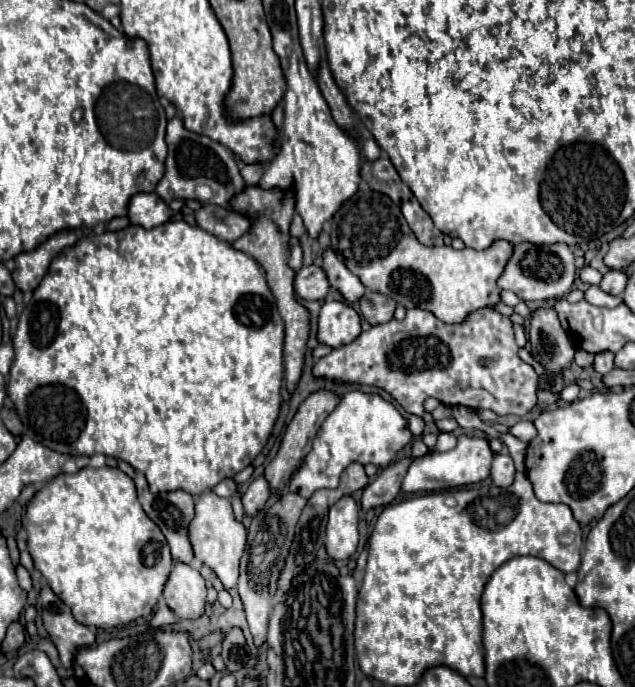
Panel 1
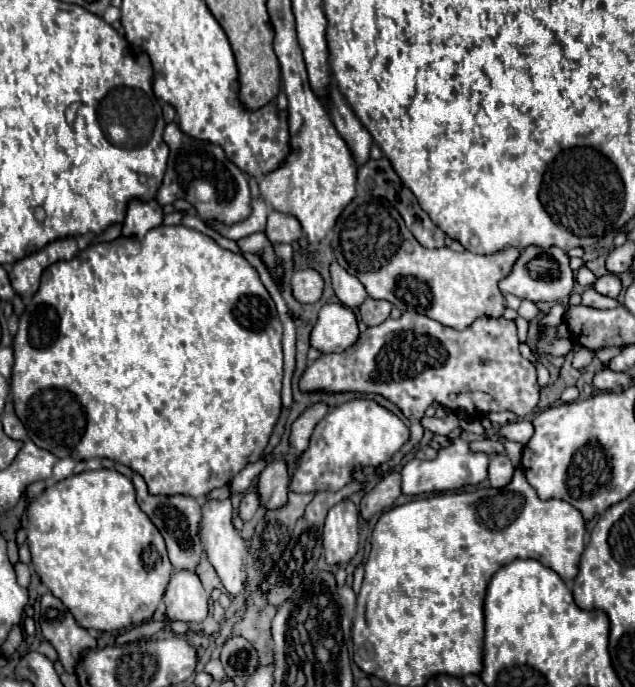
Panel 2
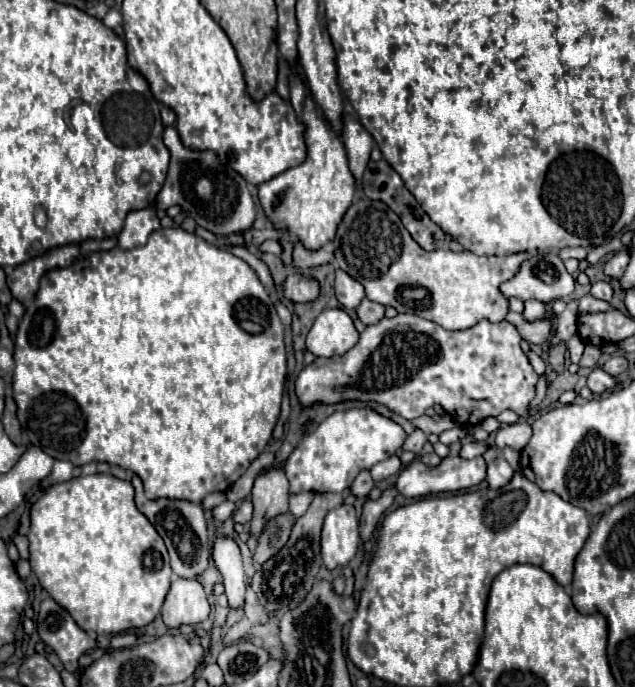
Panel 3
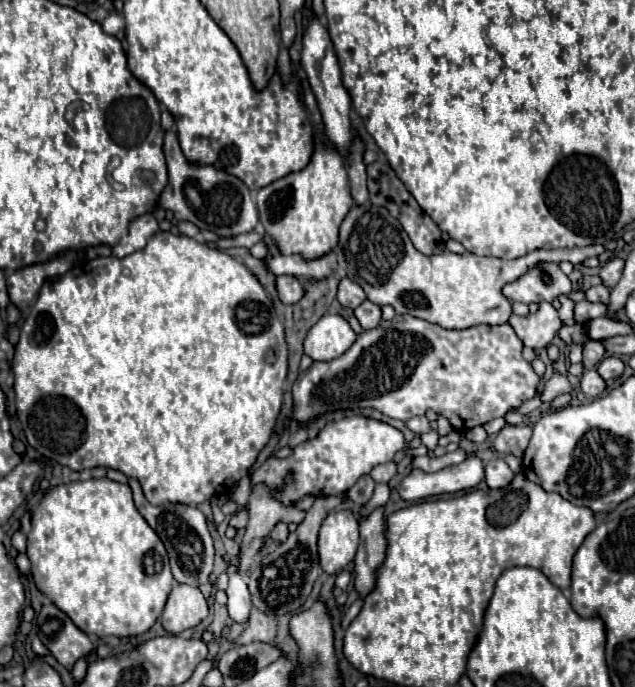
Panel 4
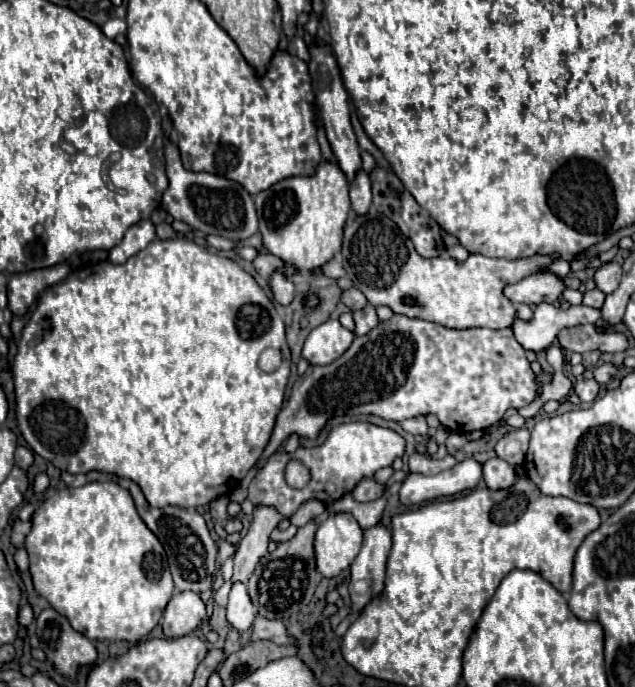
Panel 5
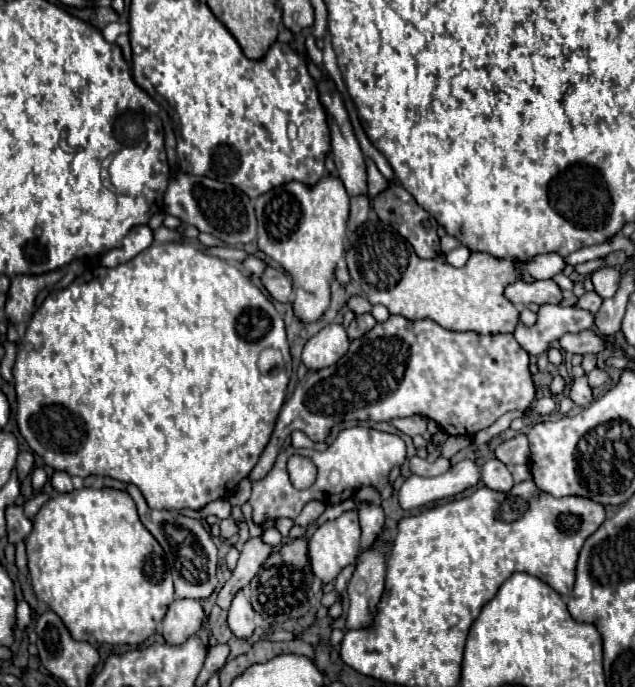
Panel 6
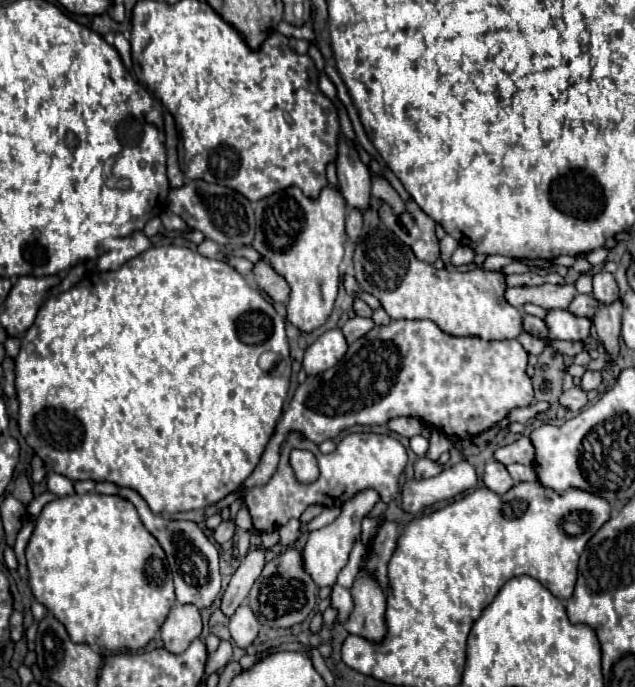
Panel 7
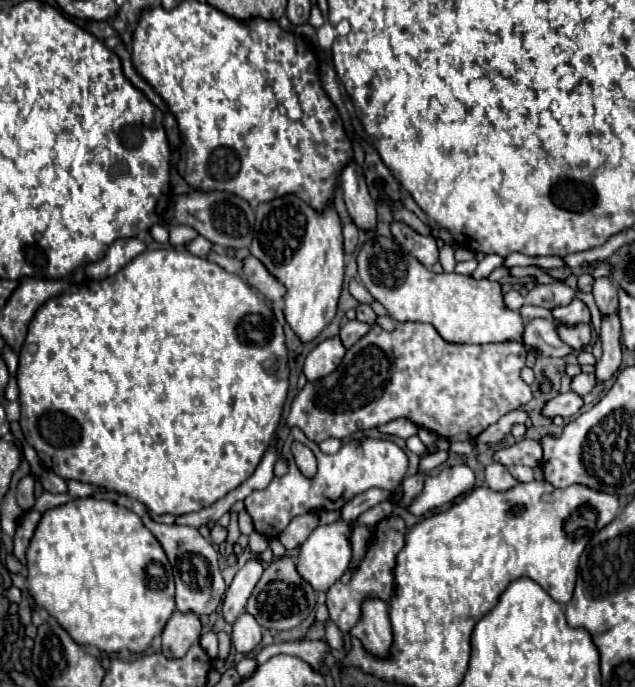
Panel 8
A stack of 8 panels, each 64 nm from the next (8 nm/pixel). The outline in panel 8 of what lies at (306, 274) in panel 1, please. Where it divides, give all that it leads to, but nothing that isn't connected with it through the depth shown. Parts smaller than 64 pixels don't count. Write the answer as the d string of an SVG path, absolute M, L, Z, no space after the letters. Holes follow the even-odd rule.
M248 256L242 260L242 272L240 276L250 284L254 286L264 298L268 300L282 300L284 296L284 290L282 290L282 284L262 266L262 262L258 262L258 258L254 256Z

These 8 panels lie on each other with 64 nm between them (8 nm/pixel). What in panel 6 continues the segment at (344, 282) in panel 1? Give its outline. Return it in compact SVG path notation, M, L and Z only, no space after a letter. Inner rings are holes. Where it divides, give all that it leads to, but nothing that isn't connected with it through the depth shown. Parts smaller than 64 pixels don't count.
M354 296L348 300L348 308L354 312L354 314L368 314L372 310L372 304L366 300L366 298L360 298L360 296Z

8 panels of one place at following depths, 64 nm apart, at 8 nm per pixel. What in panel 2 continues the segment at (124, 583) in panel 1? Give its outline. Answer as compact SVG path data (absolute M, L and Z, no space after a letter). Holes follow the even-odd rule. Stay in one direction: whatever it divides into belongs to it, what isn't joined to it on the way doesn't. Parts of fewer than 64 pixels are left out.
M104 468L70 476L66 480L60 480L60 482L52 484L50 488L46 488L44 494L42 494L42 498L34 500L28 506L26 512L28 512L28 520L30 520L30 526L28 526L28 546L30 546L30 552L32 552L32 566L34 566L36 574L40 576L40 580L48 586L48 590L72 612L72 616L76 618L76 622L82 628L86 628L86 630L94 628L98 632L112 632L112 630L128 628L132 624L140 624L140 622L146 622L146 620L152 618L152 614L156 612L158 604L162 602L162 596L166 592L166 586L170 582L172 564L168 560L168 552L166 552L166 544L164 544L162 534L150 522L150 518L138 508L136 494L134 494L134 486L132 486L132 482L126 476L118 474L116 470L104 470Z

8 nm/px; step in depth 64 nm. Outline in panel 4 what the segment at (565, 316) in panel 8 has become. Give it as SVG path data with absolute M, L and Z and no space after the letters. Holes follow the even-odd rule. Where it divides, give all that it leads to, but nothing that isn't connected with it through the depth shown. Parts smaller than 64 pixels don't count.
M592 286L586 290L586 300L588 302L602 302L602 304L608 304L608 294L610 290L606 286Z

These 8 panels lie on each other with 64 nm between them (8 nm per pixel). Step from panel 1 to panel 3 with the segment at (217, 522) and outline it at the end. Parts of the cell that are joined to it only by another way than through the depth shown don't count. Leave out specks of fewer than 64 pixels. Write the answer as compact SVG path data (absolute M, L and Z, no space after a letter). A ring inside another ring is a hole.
M226 500L226 502L222 502L222 504L220 504L220 506L218 506L218 508L216 508L212 514L214 514L216 522L220 522L220 524L222 524L226 518L230 518L230 516L232 516L234 508L236 508L236 506L234 506L234 502ZM218 538L214 548L212 548L212 560L224 578L228 608L232 608L232 610L244 608L244 604L246 604L244 602L244 598L246 598L246 574L242 568L238 544L234 540Z

